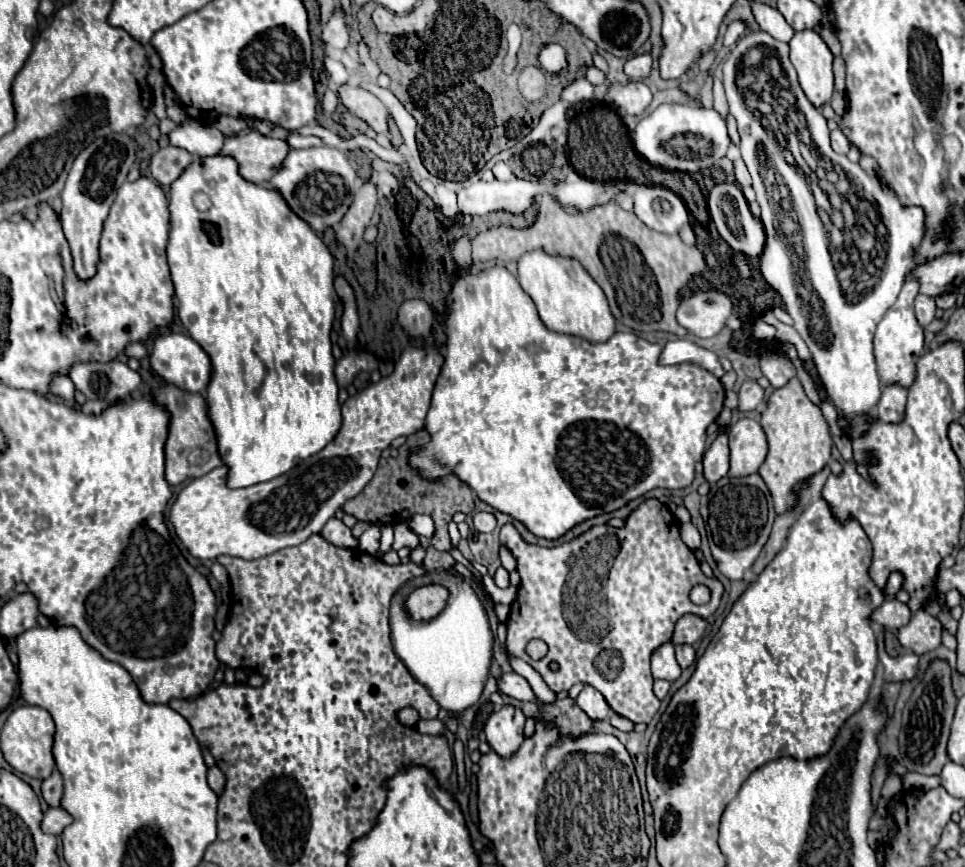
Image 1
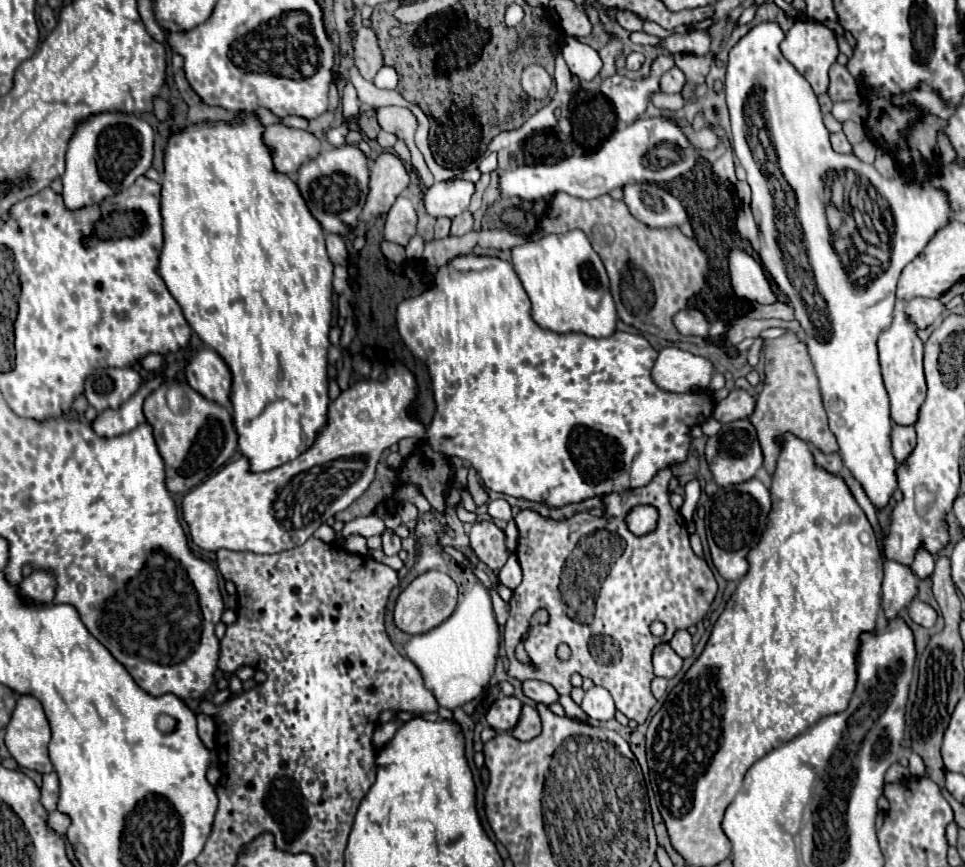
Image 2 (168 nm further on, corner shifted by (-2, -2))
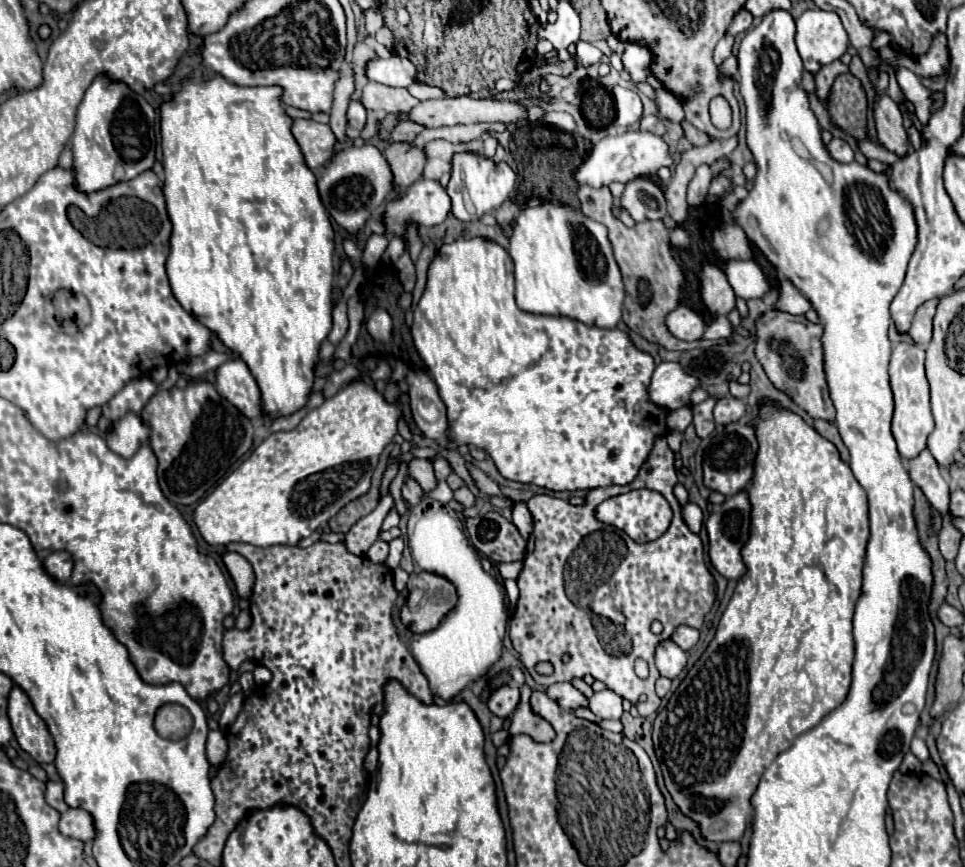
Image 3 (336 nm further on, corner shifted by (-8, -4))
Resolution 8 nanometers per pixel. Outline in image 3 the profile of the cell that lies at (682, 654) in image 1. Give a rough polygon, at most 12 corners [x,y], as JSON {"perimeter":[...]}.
{"perimeter":[[679,626],[671,640],[685,652],[697,644],[699,630]]}

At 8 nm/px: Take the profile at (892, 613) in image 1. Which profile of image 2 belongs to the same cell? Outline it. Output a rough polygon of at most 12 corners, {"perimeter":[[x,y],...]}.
{"perimeter":[[921,600],[909,604],[909,616],[917,624],[931,628],[937,620],[929,604]]}

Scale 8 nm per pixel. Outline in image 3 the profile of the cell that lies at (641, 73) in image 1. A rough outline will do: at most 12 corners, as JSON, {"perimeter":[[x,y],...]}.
{"perimeter":[[629,44],[623,52],[625,70],[645,82],[653,60],[649,48]]}

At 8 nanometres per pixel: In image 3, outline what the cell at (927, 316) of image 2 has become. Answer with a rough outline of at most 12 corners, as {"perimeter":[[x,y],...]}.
{"perimeter":[[927,300],[913,316],[909,334],[919,346],[931,340],[939,300]]}

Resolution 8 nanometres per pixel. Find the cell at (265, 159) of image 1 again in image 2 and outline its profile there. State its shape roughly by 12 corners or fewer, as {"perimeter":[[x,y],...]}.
{"perimeter":[[265,128],[277,172],[297,176],[323,144],[309,130]]}

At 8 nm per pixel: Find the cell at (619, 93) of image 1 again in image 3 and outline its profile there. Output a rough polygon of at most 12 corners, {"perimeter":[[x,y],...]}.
{"perimeter":[[615,86],[617,124],[641,120],[643,104],[637,92]]}

